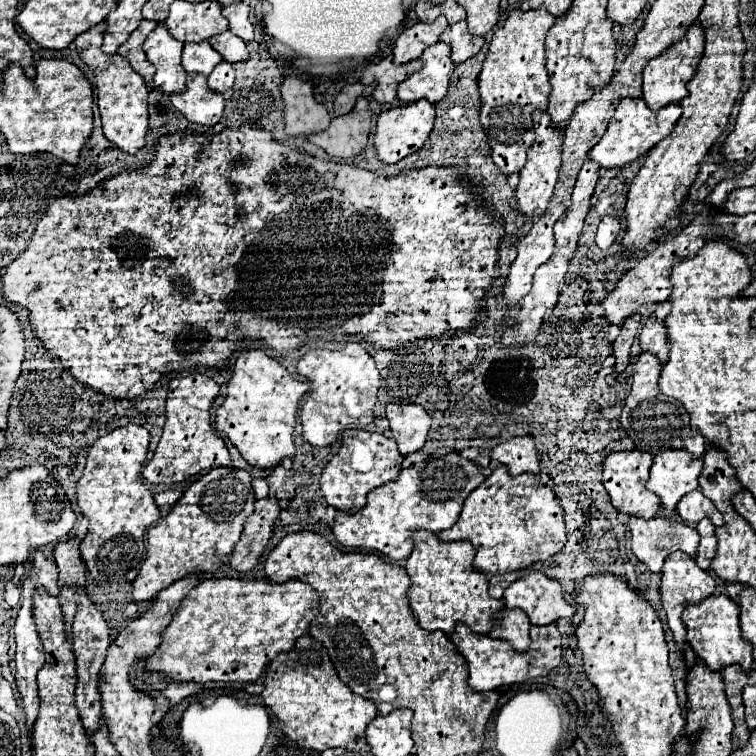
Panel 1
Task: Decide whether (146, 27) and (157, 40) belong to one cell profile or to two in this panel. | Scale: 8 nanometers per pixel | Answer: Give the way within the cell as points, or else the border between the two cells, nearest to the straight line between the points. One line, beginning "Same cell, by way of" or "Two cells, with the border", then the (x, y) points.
Two cells, with the border (151, 83), (155, 75), (155, 66), (147, 60), (143, 44), (147, 36), (155, 30), (158, 23)

